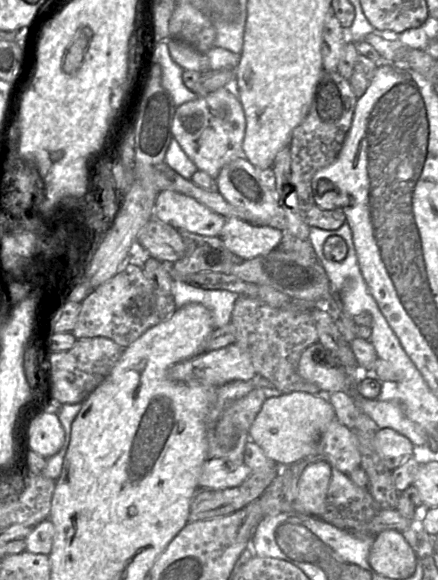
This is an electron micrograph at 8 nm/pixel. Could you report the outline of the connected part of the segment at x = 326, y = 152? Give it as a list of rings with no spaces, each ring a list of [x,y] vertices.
[[[323,68],[310,110],[304,121],[293,131],[289,143],[291,178],[297,191],[299,215],[310,227],[335,230],[346,221],[342,207],[322,209],[316,204],[311,181],[318,170],[329,166],[338,157],[352,123],[357,100],[348,80],[337,71],[326,71]]]

